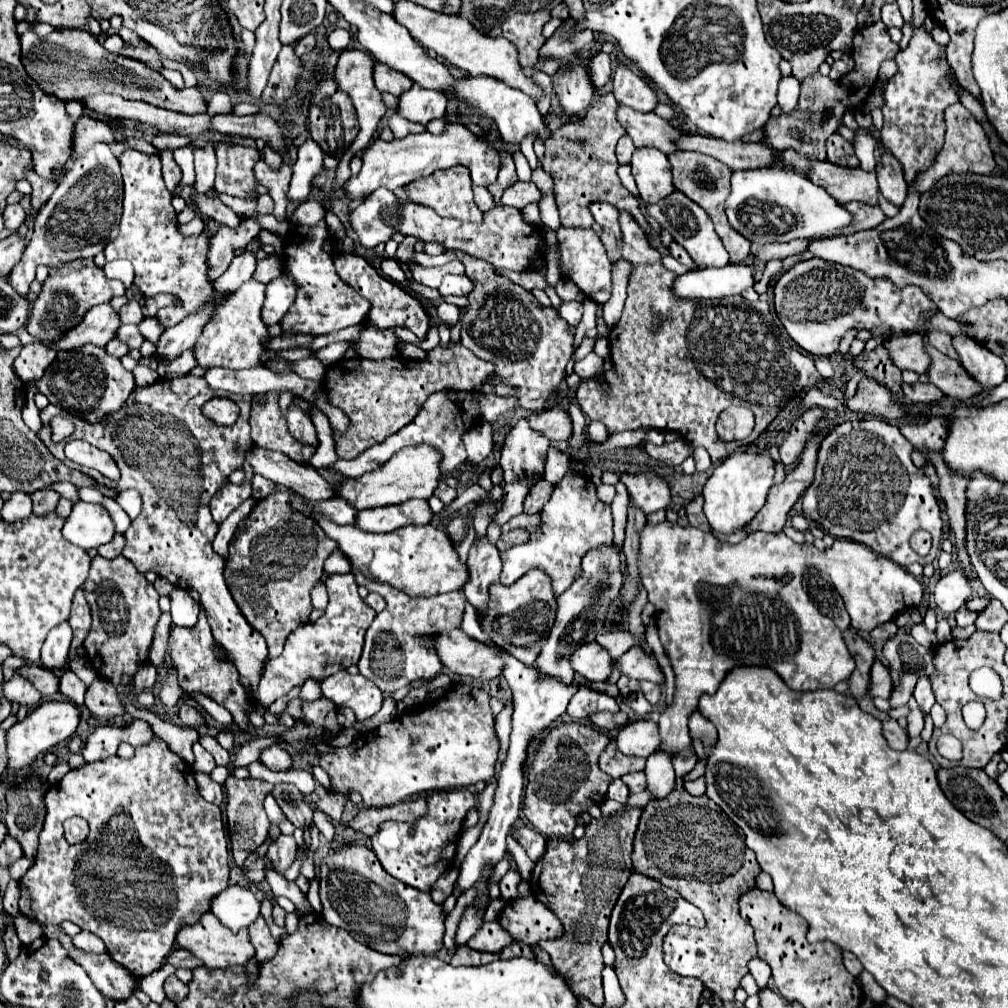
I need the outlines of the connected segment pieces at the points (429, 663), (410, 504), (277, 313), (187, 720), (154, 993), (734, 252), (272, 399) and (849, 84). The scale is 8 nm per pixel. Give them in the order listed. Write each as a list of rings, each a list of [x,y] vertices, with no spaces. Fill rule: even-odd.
[[[355,571],[355,579],[359,585],[367,587],[367,591],[371,593],[379,593],[385,601],[387,607],[375,615],[371,627],[365,633],[365,647],[359,659],[359,671],[363,677],[367,677],[369,681],[373,681],[383,693],[393,693],[399,687],[411,685],[413,681],[429,681],[433,677],[437,677],[437,673],[441,671],[441,661],[435,655],[435,651],[427,645],[423,645],[423,633],[425,635],[433,635],[435,631],[451,631],[455,627],[459,627],[461,617],[463,617],[463,595],[459,591],[451,591],[451,593],[443,593],[443,595],[435,595],[435,597],[427,597],[427,599],[409,599],[405,593],[393,589],[391,585],[383,585],[379,581],[371,581],[369,577],[361,575],[359,571]],[[391,649],[399,649],[401,657],[403,657],[403,667],[395,665],[395,671],[389,669],[389,655],[387,651]]]
[[[409,499],[391,507],[363,509],[355,515],[355,527],[369,533],[389,533],[405,525],[427,525],[433,519],[433,511],[423,499]]]
[[[283,271],[277,279],[269,281],[267,285],[267,299],[263,305],[263,321],[267,325],[279,323],[287,309],[293,305],[295,301],[295,279]]]
[[[181,705],[179,707],[179,719],[183,725],[187,727],[201,727],[201,725],[207,725],[205,717],[201,715],[201,711],[197,707],[191,707],[191,705]]]
[[[163,965],[155,973],[149,973],[147,977],[139,977],[135,981],[137,981],[137,987],[151,997],[151,1001],[155,1001],[155,1003],[161,1005],[165,1001],[165,991],[163,991],[165,977],[173,975],[173,973],[175,973],[173,965]]]
[[[675,151],[669,155],[669,163],[673,167],[675,189],[679,189],[683,195],[693,199],[697,205],[701,205],[707,211],[707,215],[715,223],[717,235],[721,237],[725,249],[731,255],[731,263],[743,263],[749,257],[751,243],[743,235],[739,235],[735,229],[731,229],[731,223],[727,221],[727,213],[725,213],[725,201],[729,197],[733,171],[727,169],[727,165],[723,165],[721,161],[715,161],[713,157],[707,157],[703,153],[695,153],[695,151]]]
[[[267,393],[263,397],[253,397],[251,405],[251,437],[259,447],[275,449],[297,462],[308,461],[315,453],[313,447],[299,445],[287,431],[287,421],[279,413],[279,395]]]
[[[879,21],[879,23],[871,23],[863,29],[859,29],[855,33],[851,53],[853,53],[855,67],[839,81],[831,81],[829,77],[823,77],[821,73],[813,73],[811,77],[801,81],[801,97],[799,97],[797,109],[791,115],[781,113],[779,119],[771,117],[767,121],[767,125],[765,125],[765,143],[767,145],[771,145],[773,149],[779,149],[779,151],[793,147],[795,151],[799,151],[803,155],[809,155],[815,159],[825,159],[827,137],[837,131],[837,127],[843,119],[843,113],[847,109],[857,109],[865,103],[865,99],[869,97],[869,93],[873,91],[873,87],[877,83],[879,65],[885,59],[893,59],[899,53],[899,45],[891,41],[887,27],[883,25],[883,21]]]

